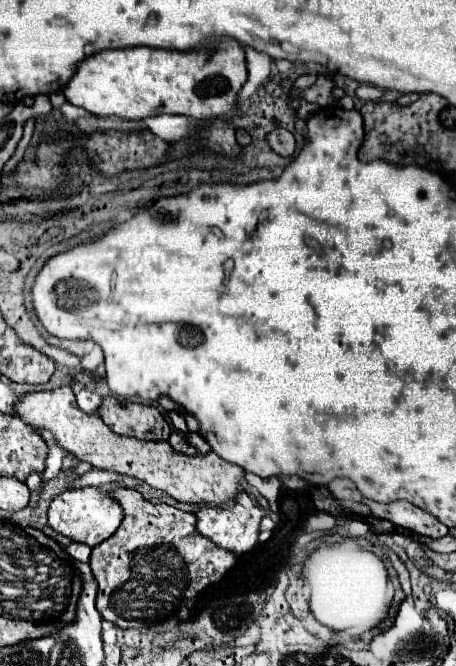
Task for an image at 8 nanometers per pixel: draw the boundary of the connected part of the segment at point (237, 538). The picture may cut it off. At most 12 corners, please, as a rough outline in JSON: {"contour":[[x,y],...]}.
{"contour":[[202,507],[198,531],[236,555],[260,539],[258,507]]}

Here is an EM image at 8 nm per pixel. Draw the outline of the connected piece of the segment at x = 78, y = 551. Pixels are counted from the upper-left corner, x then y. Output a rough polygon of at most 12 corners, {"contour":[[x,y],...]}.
{"contour":[[72,543],[66,551],[76,561],[88,563],[90,547]]}

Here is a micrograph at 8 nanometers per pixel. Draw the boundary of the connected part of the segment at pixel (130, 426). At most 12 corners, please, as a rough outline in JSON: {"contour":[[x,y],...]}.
{"contour":[[106,397],[98,415],[118,435],[166,441],[170,425],[150,405]]}

